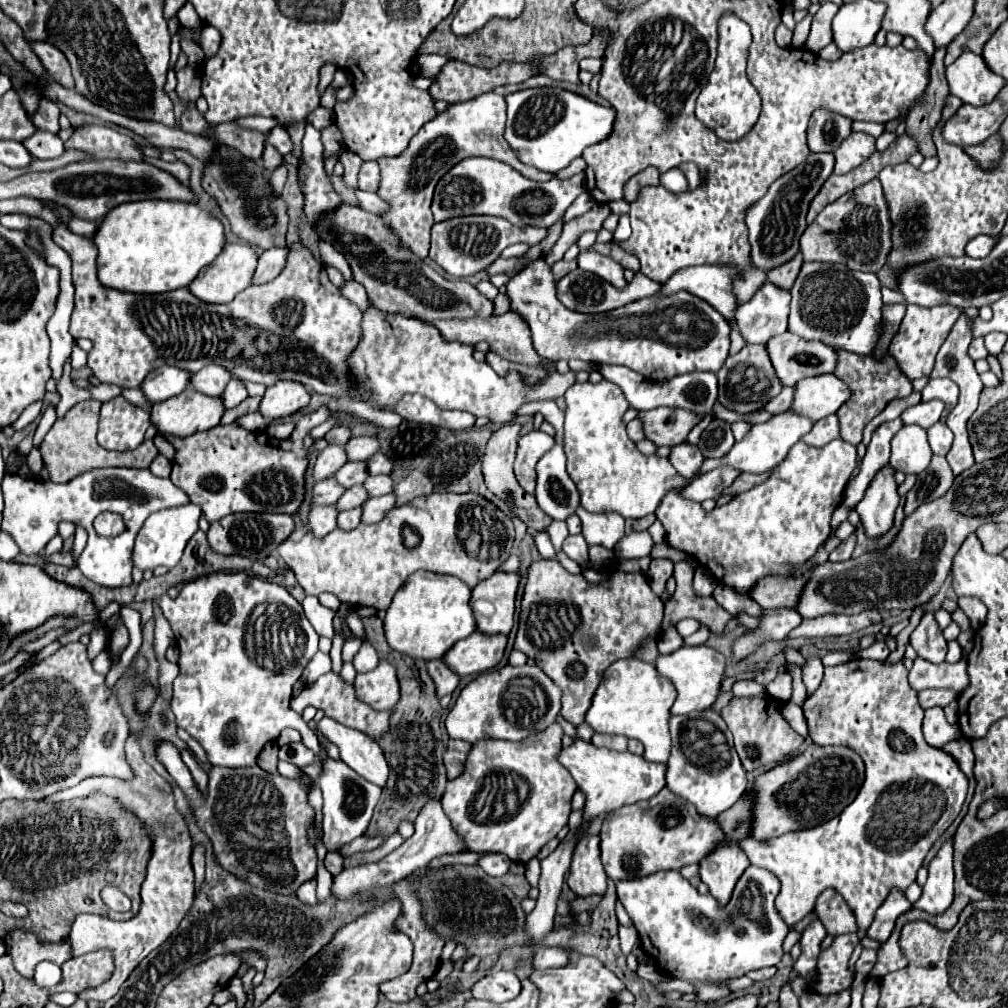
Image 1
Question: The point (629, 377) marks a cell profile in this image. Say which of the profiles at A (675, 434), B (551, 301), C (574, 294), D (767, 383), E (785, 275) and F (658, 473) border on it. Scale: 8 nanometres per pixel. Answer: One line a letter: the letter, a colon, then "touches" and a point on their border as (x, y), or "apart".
A: touches (673, 407)
B: touches (647, 377)
C: apart
D: touches (717, 386)
E: apart
F: touches (620, 389)

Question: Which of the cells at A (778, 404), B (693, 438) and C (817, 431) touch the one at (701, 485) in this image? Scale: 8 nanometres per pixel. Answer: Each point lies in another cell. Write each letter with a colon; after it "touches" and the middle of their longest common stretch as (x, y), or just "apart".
A: apart
B: apart
C: apart

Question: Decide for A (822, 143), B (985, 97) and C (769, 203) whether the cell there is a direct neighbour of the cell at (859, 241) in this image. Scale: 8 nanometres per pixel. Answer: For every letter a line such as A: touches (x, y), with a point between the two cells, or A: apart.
A: apart
B: apart
C: touches (800, 238)

